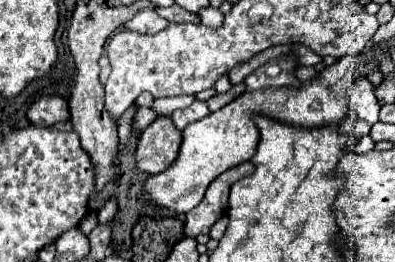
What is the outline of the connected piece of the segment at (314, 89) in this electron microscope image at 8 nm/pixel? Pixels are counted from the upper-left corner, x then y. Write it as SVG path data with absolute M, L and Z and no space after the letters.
M346 55L335 65L323 69L319 73L319 79L301 85L301 89L265 89L243 93L223 109L187 125L183 129L183 141L173 165L157 175L149 175L149 179L143 183L145 201L175 215L189 213L201 203L205 189L215 177L253 157L259 141L259 131L253 123L253 113L263 113L273 119L301 127L339 123L347 117L349 111L349 87L353 83L349 73L353 71L354 77L366 77L373 69L377 69L377 63L354 63L351 56Z

